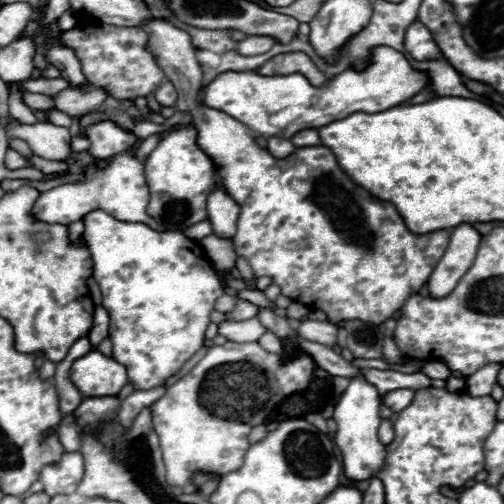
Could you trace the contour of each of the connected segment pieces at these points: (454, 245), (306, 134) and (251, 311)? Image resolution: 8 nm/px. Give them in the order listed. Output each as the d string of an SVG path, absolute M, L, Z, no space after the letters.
M460 224L454 228L448 248L428 280L430 296L444 298L448 292L452 292L460 276L464 276L464 272L468 272L472 266L480 240L482 236L472 224Z
M310 128L310 130L304 130L304 132L298 132L296 136L292 136L290 138L292 140L292 144L294 146L316 146L318 142L320 142L320 138L318 138L318 130L314 130L314 128Z
M236 298L236 306L226 314L226 320L248 320L248 318L256 318L260 312L260 306L248 302L248 300L242 300L242 298Z

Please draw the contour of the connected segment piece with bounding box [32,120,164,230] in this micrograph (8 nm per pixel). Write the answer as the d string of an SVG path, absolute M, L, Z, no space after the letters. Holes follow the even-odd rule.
M102 120L102 122L90 124L86 128L84 136L90 140L88 152L94 158L94 162L88 168L84 168L84 180L72 182L72 184L60 184L48 192L42 192L32 210L36 220L48 222L48 224L70 224L70 222L80 220L82 216L86 216L92 210L104 210L118 220L142 222L154 230L164 230L164 228L160 228L160 224L156 224L156 220L152 220L146 214L148 186L144 180L144 162L138 160L134 154L138 136L128 130L122 130L112 120ZM100 160L108 160L108 166L100 168L98 166Z

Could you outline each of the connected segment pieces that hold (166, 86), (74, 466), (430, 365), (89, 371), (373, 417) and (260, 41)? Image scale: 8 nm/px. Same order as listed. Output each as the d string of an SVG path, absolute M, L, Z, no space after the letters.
M168 80L154 90L154 96L156 96L158 104L162 104L162 106L174 106L176 104L176 90L174 90L174 84Z
M64 452L54 464L46 464L40 472L40 482L48 496L72 494L84 476L84 458L80 452Z
M428 360L424 366L422 366L422 372L426 374L426 376L430 376L430 378L448 378L452 372L450 372L450 368L444 364L444 362L440 362L440 360Z
M98 350L78 358L72 364L70 378L82 396L116 396L128 382L126 368Z
M362 372L350 380L350 386L340 394L340 400L336 404L334 410L334 420L338 424L336 446L342 450L344 472L350 480L366 480L374 476L384 464L384 444L378 440L380 404L382 400L376 386L370 384Z
M246 36L244 40L238 42L238 52L244 56L254 56L254 54L264 54L274 46L272 36Z

